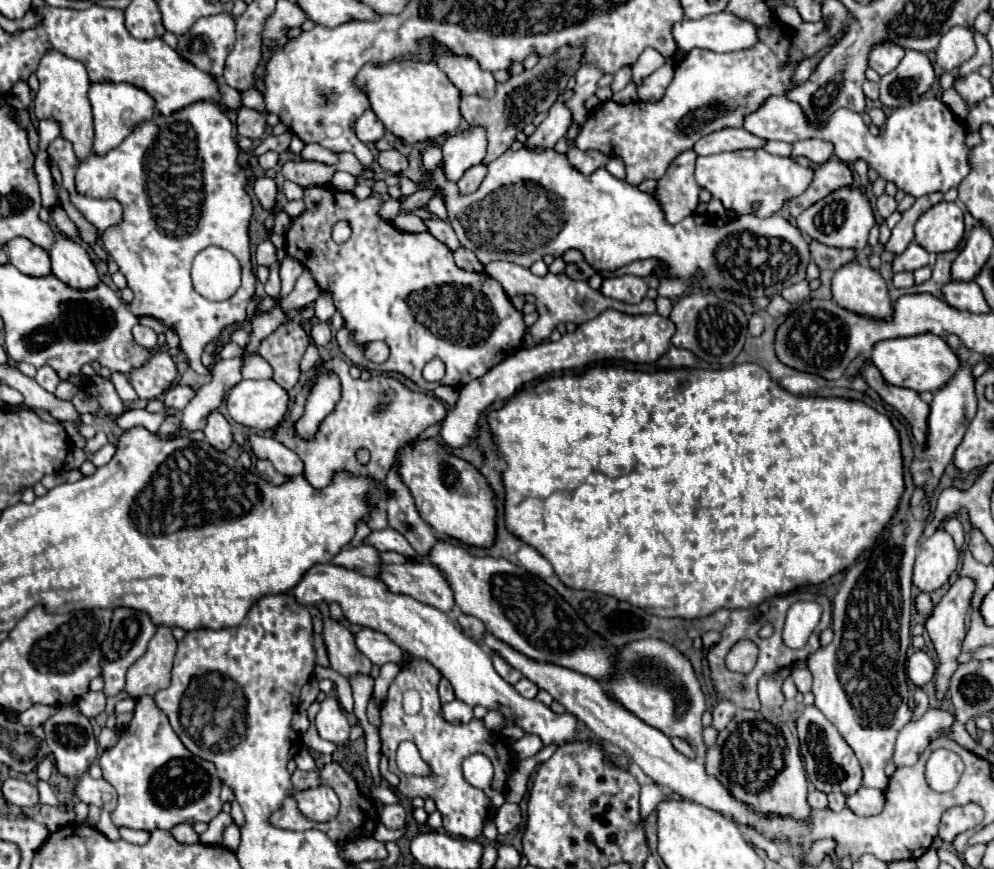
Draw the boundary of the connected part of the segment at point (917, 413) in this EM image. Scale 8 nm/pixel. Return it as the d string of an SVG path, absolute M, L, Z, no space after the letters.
M873 364L863 366L863 374L867 384L891 406L895 406L911 424L913 438L917 440L917 448L923 450L927 444L927 416L929 416L929 404L925 404L915 390L891 386L883 380L881 372Z

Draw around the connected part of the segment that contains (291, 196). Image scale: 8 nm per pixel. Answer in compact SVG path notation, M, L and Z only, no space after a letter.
M285 180L283 184L283 189L285 196L289 201L301 200L303 197L303 188L289 180Z

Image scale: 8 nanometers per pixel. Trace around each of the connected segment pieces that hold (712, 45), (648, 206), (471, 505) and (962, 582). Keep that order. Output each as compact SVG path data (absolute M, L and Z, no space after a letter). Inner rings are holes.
M731 12L703 16L701 20L685 18L673 26L673 36L675 36L675 42L679 44L679 50L683 50L683 52L691 52L693 48L705 48L711 52L735 52L735 50L751 48L759 42L755 24L751 24L749 20L741 20Z
M521 148L517 152L507 150L503 156L491 162L491 172L481 182L479 190L471 196L461 196L455 182L445 180L441 164L429 174L431 190L415 192L407 198L401 198L401 214L409 214L417 208L427 206L431 196L443 194L449 222L461 242L461 246L473 250L481 264L489 264L493 260L507 260L519 266L529 268L533 262L541 260L545 254L563 256L563 252L575 248L583 254L585 262L591 264L597 272L613 272L621 266L627 266L635 260L657 258L667 262L667 272L655 272L661 278L679 278L693 290L711 290L711 292L739 292L747 298L761 298L779 294L783 288L799 284L805 280L807 264L811 262L809 244L799 228L781 216L757 218L757 216L739 216L731 220L713 218L693 214L683 218L679 224L667 224L663 216L663 208L659 208L659 200L651 194L641 192L637 186L627 184L625 180L617 180L605 168L595 170L591 176L583 176L575 168L569 166L565 154L557 154L555 150L547 152L531 152ZM697 272L703 272L701 278L695 278Z
M435 438L411 442L403 446L397 456L401 460L401 478L411 490L421 518L429 526L469 546L491 548L495 544L495 492L473 464L451 454Z
M955 578L949 592L943 596L943 600L937 604L935 608L935 614L927 618L925 622L925 630L935 646L935 652L937 652L937 658L939 658L939 666L937 666L937 672L935 672L935 698L937 700L943 700L945 694L947 694L947 688L949 688L949 680L953 676L953 672L957 670L959 662L957 662L957 656L961 652L961 642L965 638L965 616L969 612L969 606L971 606L971 598L973 598L973 592L975 592L975 582L971 578Z

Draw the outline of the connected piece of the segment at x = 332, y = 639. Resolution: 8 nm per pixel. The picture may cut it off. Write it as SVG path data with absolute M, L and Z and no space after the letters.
M327 608L321 610L321 614L323 614L323 640L327 646L331 668L343 674L345 678L349 678L355 672L369 674L371 662L355 648L353 634L339 622L331 620Z

